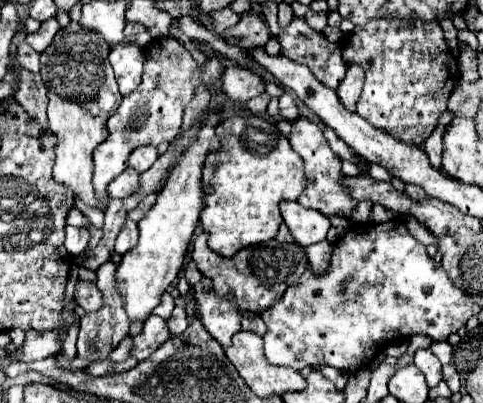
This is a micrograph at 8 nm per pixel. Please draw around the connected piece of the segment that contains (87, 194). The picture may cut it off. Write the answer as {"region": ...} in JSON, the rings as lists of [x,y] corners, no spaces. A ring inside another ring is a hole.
{"region":[[[79,23],[59,29],[47,51],[41,53],[41,77],[49,95],[49,127],[57,137],[53,179],[71,187],[75,199],[89,207],[101,207],[103,201],[95,197],[91,183],[93,177],[93,151],[107,139],[107,119],[121,103],[121,93],[107,61],[111,47],[101,35],[81,29]]]}

